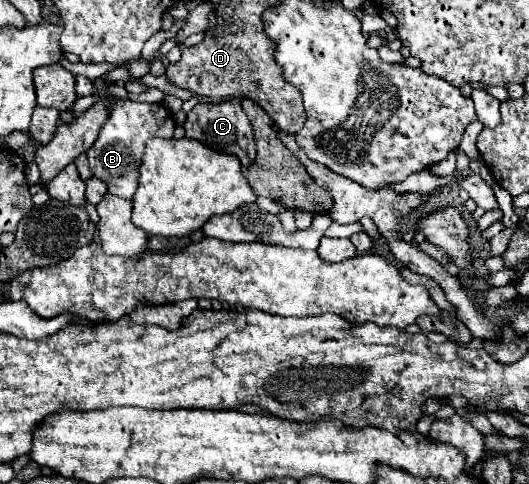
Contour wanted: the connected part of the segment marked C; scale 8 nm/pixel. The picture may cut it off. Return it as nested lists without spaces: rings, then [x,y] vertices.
[[[229,99],[223,103],[199,103],[187,113],[187,121],[183,127],[187,131],[187,137],[199,139],[207,147],[213,147],[215,151],[235,155],[243,167],[255,163],[257,153],[255,153],[253,127],[241,109],[241,99]]]

